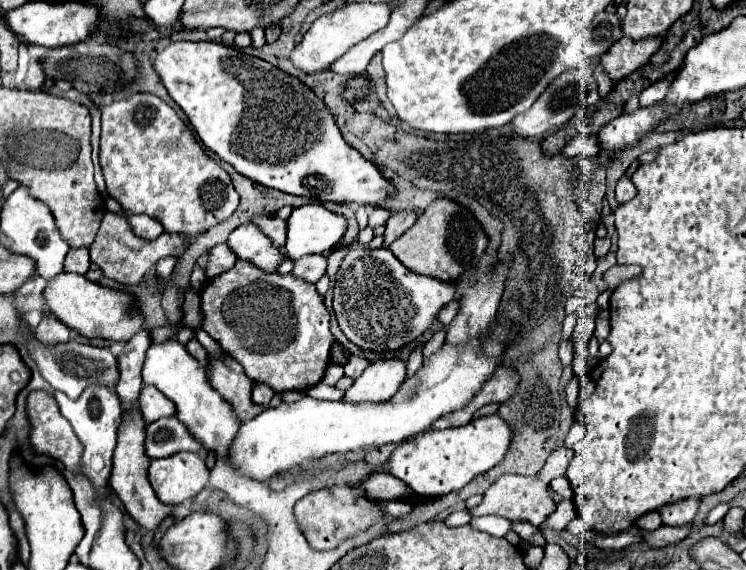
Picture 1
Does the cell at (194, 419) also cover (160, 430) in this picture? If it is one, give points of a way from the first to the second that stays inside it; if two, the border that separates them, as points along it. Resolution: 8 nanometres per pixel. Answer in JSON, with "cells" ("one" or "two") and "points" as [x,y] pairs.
{"cells":"two","points":[[175,416],[183,425],[187,426],[187,431],[190,431],[190,434],[196,440],[199,440],[199,443],[202,443],[202,446],[208,451]]}

